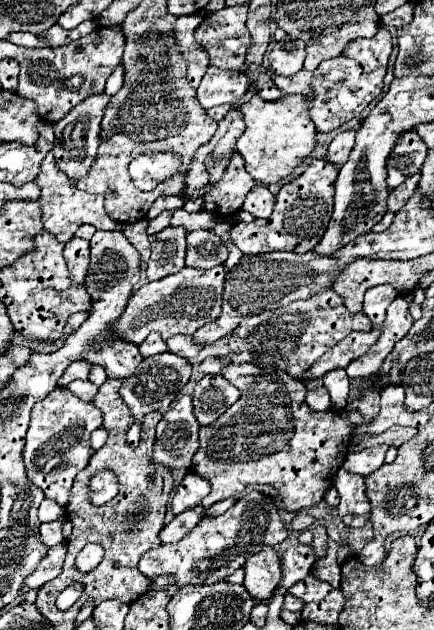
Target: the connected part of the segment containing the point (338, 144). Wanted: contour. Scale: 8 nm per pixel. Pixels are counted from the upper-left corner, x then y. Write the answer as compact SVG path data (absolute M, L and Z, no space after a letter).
M344 130L340 132L338 136L334 136L334 140L330 142L328 146L328 154L326 158L336 164L336 166L342 166L350 154L350 150L354 148L354 130Z

